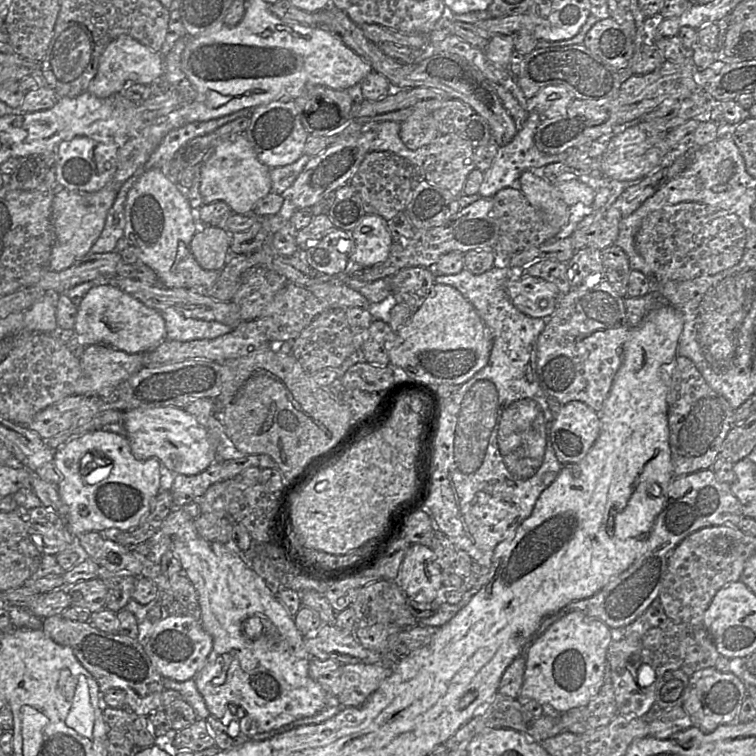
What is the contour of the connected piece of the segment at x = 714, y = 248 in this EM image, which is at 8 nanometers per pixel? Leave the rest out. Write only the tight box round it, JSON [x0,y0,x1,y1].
[635,202,745,282]

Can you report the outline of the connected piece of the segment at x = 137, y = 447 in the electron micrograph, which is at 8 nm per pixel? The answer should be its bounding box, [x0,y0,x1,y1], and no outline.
[121,407,217,475]

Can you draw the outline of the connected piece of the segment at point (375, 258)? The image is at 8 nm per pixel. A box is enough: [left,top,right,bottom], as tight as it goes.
[349,214,393,271]

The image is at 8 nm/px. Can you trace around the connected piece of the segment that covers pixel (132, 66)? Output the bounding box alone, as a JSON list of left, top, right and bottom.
[87,35,164,98]

